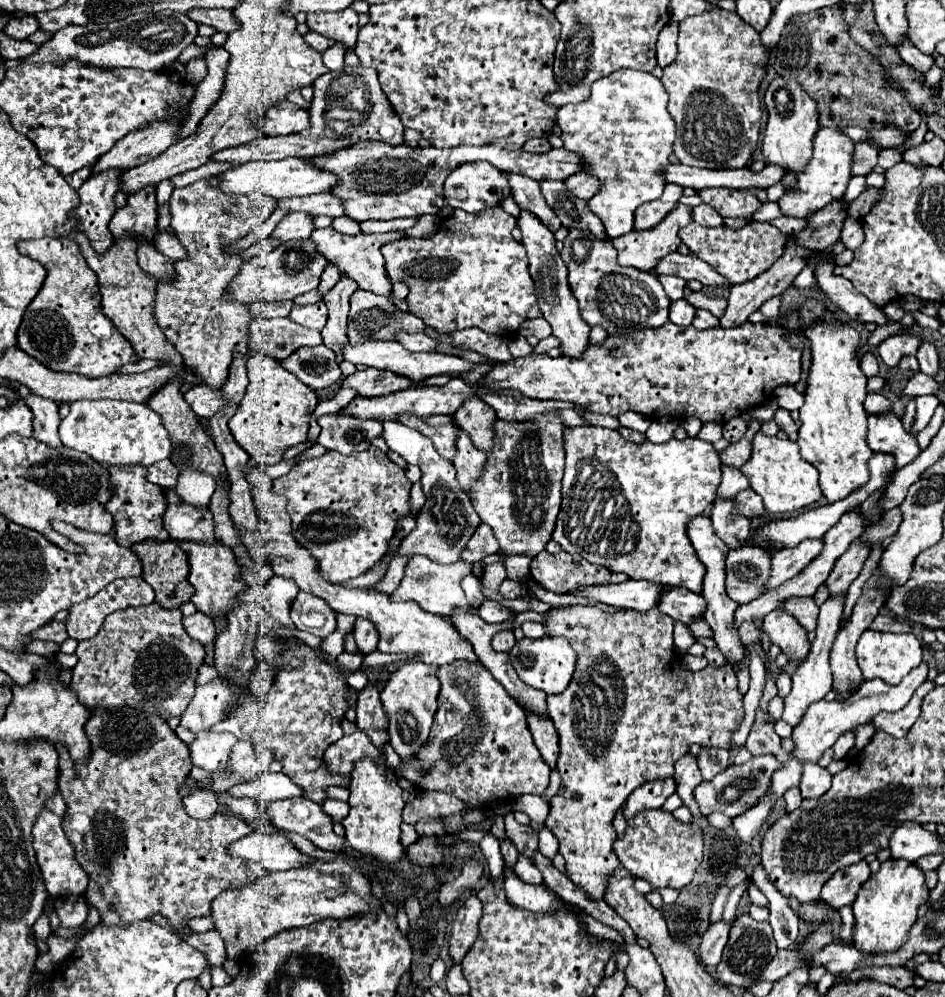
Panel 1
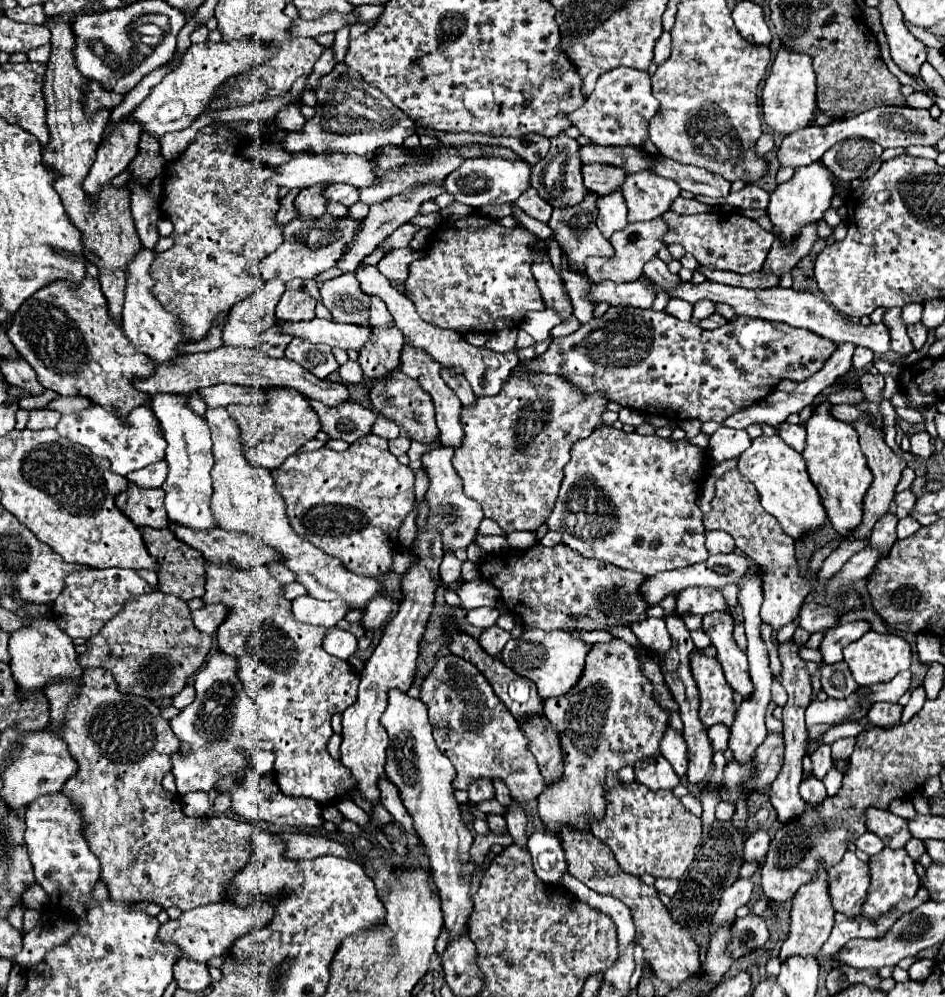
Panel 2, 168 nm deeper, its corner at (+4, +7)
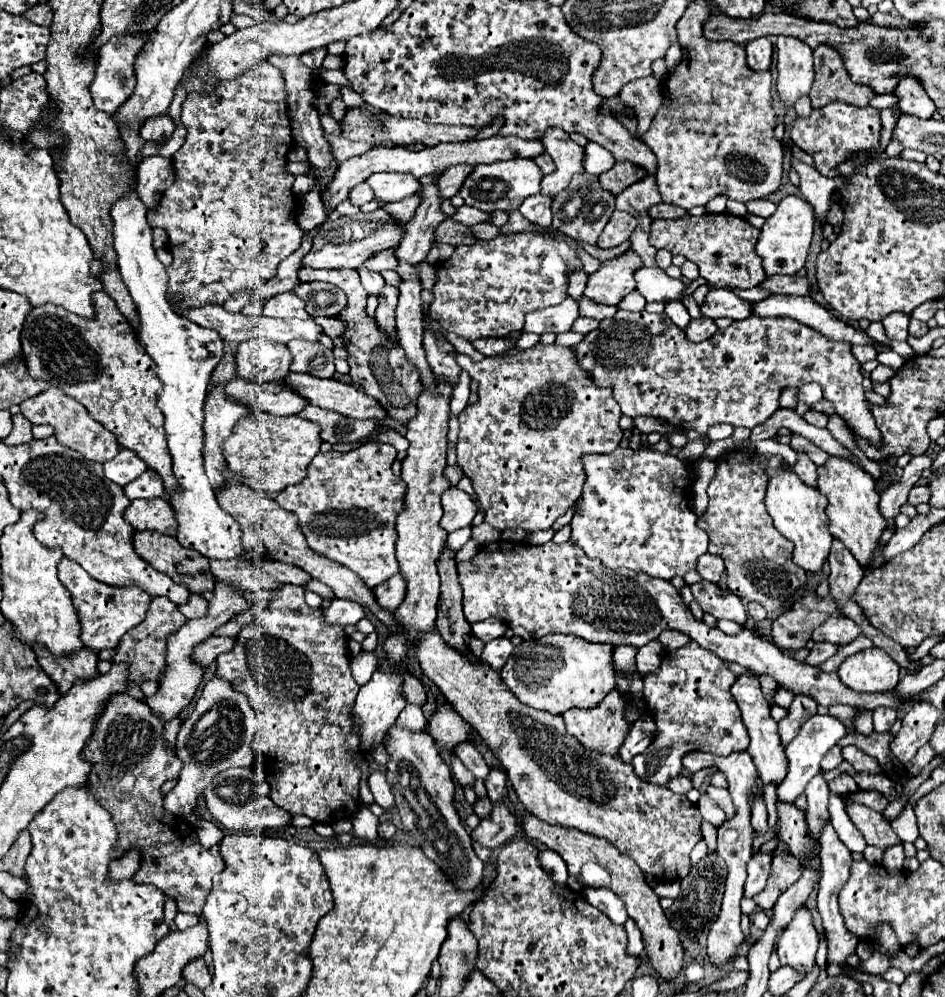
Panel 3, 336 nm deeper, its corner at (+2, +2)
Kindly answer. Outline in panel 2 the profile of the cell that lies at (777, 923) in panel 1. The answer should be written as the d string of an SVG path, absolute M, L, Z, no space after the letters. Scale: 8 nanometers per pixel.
M764 827L756 829L748 841L746 841L746 863L750 861L762 861L766 857L766 851L768 851L768 843L770 843L770 837L768 837L768 831Z

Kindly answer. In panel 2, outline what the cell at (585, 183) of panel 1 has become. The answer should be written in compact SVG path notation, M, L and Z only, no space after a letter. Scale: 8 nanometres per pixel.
M602 163L584 165L582 167L582 175L584 175L584 185L590 191L598 193L598 195L610 195L626 179L626 171L624 169L612 167L612 165L602 165Z

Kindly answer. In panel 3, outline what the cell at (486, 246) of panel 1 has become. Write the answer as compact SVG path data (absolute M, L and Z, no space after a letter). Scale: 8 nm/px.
M500 234L492 240L476 240L470 246L456 246L450 260L436 268L436 284L432 288L434 300L430 304L430 318L440 324L442 330L454 332L466 340L476 338L504 338L508 332L522 330L524 316L534 310L542 310L560 304L566 298L568 274L580 270L582 262L576 252L558 240L544 238L540 234Z

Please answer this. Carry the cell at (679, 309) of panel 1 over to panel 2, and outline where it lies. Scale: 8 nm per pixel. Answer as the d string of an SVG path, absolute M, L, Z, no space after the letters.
M670 299L666 305L666 313L680 321L692 321L692 303L682 299Z

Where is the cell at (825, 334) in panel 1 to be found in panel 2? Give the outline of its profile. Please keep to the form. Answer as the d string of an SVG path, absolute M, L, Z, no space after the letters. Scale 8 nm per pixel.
M820 405L808 421L808 437L804 449L804 461L808 467L808 475L816 485L826 515L832 527L842 535L848 537L862 521L862 503L864 495L872 483L872 473L866 465L866 459L858 445L858 433L852 425L842 423L830 415L830 405Z

